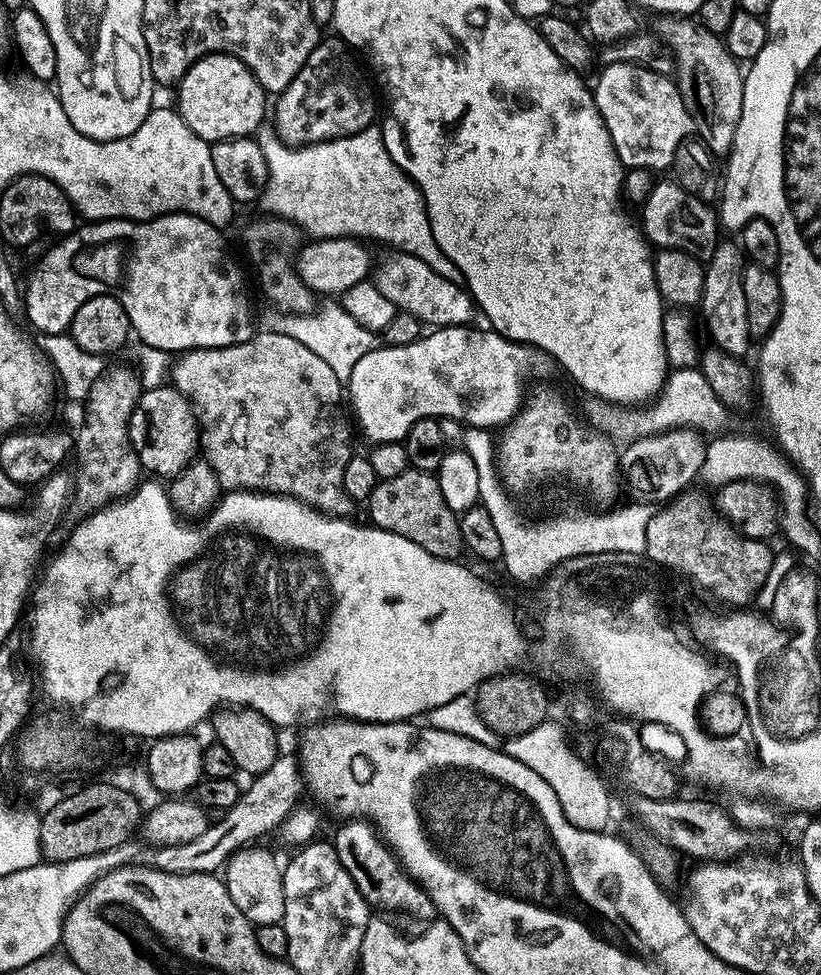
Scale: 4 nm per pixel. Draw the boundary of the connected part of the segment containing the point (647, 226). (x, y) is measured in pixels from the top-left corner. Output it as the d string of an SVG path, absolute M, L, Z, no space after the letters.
M656 182L651 194L642 205L642 211L644 211L642 231L657 249L682 250L698 261L707 262L714 254L718 243L718 237L716 237L718 216L713 209L711 212L708 208L711 207L705 201L690 195L681 184Z

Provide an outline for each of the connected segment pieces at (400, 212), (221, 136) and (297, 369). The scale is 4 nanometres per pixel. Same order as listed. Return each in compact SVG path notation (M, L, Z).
M272 126L257 131L254 139L268 163L268 185L262 197L262 205L268 211L265 213L291 220L301 233L309 232L309 237L318 240L364 236L381 240L395 250L426 262L434 274L442 274L442 278L455 284L464 284L462 270L458 270L458 266L442 254L442 246L434 242L423 194L407 172L390 158L379 127L363 128L358 134L343 136L341 140L305 144L303 148L285 144Z
M213 52L194 62L194 66L190 66L188 73L180 79L178 91L178 111L181 118L203 140L215 142L248 138L265 123L266 93L263 86L241 60L227 56L225 52Z
M273 330L267 332L257 331L249 340L241 344L231 344L225 348L193 348L192 351L183 353L171 365L170 380L176 391L188 399L188 403L198 413L198 427L200 429L199 447L202 449L203 459L213 468L217 475L217 482L224 490L255 490L265 494L277 496L293 496L303 504L309 504L312 508L319 508L325 514L335 514L344 518L349 515L348 511L354 508L354 501L348 497L344 489L344 471L346 462L354 455L354 448L348 439L352 432L348 429L348 420L344 417L344 408L340 405L342 400L342 384L335 377L335 372L309 347L304 346L295 338L286 337Z

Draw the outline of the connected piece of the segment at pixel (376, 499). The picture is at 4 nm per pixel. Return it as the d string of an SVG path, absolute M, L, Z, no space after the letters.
M410 466L394 478L379 481L366 501L366 508L367 519L375 527L390 534L398 534L398 538L410 538L410 542L414 542L414 546L422 546L426 554L434 554L443 560L459 561L460 552L465 551L460 517L446 504L437 477L431 472L419 472Z

